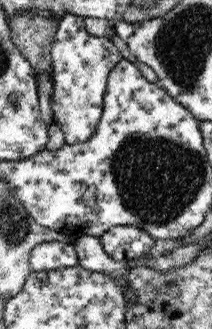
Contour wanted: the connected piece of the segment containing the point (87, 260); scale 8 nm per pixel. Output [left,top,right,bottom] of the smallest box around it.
[73,236,129,292]

